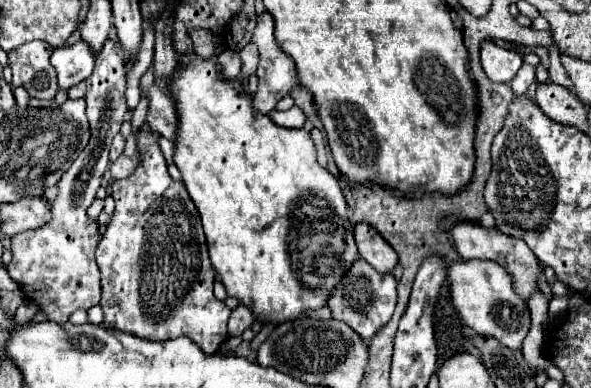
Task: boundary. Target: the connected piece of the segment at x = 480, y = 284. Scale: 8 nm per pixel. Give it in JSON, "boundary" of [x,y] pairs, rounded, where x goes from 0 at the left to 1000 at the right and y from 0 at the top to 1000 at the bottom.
{"boundary":[[[819,670],[792,675],[755,675],[755,711],[761,727],[761,758],[772,799],[785,830],[816,866],[832,866],[863,902],[880,902],[887,866],[893,861],[893,784],[876,773],[863,732],[863,706],[846,691],[846,680],[829,680]]]}

